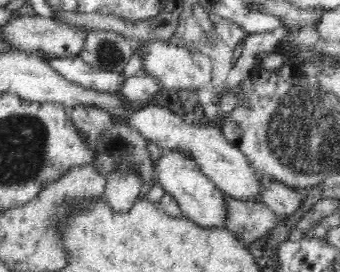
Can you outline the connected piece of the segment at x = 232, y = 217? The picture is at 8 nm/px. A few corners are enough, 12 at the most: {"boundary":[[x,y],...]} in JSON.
{"boundary":[[225,196],[227,229],[252,243],[280,217],[265,203]]}

